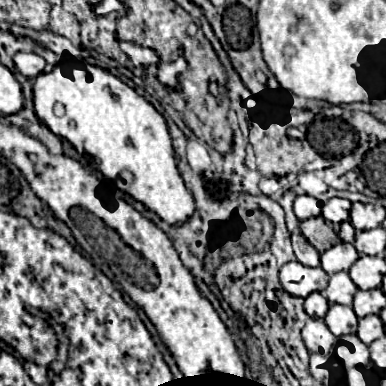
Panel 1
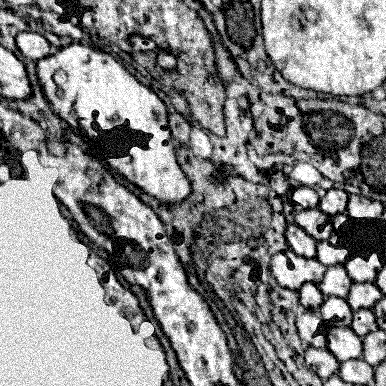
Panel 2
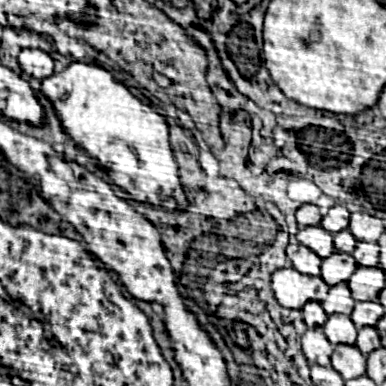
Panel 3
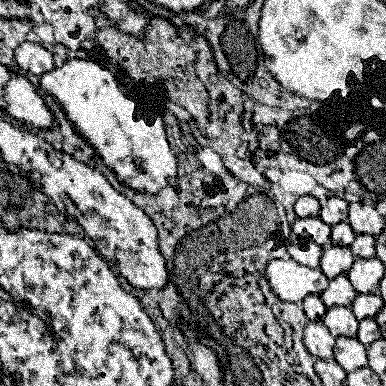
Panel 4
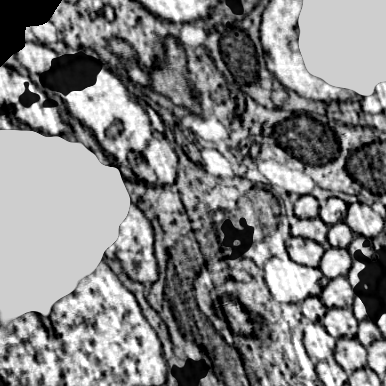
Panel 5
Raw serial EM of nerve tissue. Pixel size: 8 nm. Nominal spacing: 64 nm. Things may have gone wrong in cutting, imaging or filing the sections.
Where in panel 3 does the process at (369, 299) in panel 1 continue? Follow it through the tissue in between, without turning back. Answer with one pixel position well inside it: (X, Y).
(365, 314)

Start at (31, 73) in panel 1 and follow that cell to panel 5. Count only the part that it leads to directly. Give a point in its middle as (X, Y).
(38, 59)

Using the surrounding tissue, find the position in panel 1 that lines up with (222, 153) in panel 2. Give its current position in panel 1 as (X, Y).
(223, 164)

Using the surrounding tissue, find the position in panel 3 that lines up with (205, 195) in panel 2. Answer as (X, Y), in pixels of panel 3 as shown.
(208, 214)

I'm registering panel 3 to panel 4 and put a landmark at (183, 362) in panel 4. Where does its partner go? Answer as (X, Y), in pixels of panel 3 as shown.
(181, 368)

